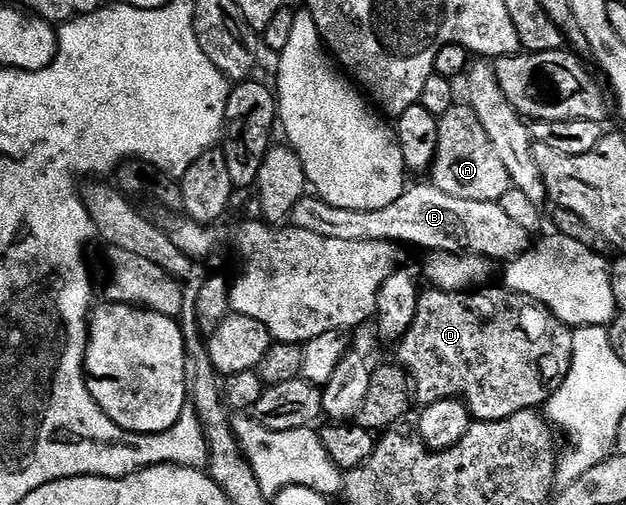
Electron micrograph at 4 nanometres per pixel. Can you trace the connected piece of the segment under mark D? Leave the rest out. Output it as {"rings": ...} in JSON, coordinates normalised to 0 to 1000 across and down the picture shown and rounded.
{"rings":[[[684,570],[676,576],[668,594],[668,618],[661,642],[655,650],[655,657],[649,657],[649,665],[631,679],[633,693],[631,715],[641,733],[652,743],[655,750],[657,770],[661,774],[661,788],[673,806],[681,806],[714,788],[733,788],[736,796],[743,796],[748,814],[754,818],[756,830],[764,836],[794,836],[796,832],[808,832],[815,824],[821,824],[835,812],[856,812],[867,806],[880,792],[880,784],[904,752],[906,741],[912,733],[914,699],[917,697],[915,655],[898,634],[891,634],[872,612],[864,598],[856,598],[850,590],[843,590],[837,582],[824,582],[819,574],[810,570],[797,570],[799,574],[780,574],[781,570],[767,570],[759,578],[717,578],[712,574],[700,574]]]}

